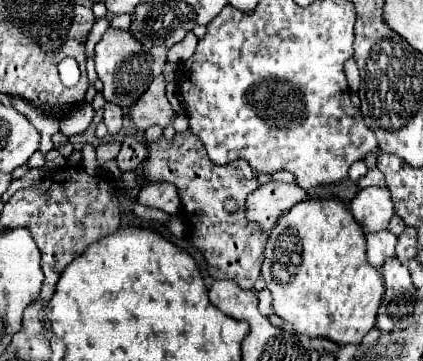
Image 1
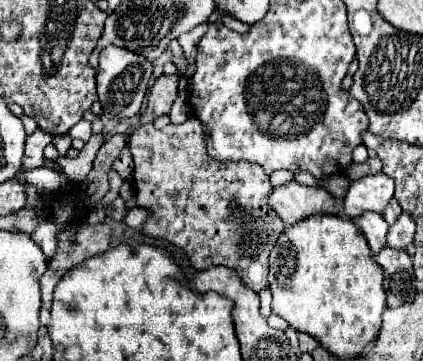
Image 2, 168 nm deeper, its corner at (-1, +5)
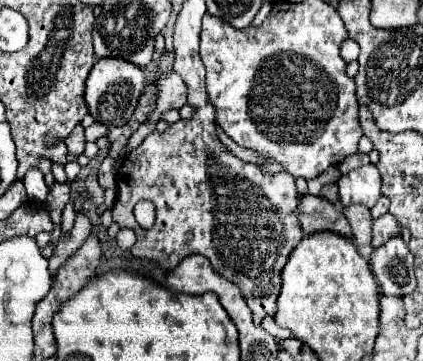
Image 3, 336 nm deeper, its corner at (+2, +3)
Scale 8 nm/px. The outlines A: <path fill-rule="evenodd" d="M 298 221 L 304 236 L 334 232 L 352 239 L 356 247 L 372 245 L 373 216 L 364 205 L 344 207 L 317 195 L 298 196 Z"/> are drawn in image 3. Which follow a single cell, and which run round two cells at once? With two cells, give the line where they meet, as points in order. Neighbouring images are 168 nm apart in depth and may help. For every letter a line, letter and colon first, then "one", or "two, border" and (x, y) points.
A: two, border (342, 208), (341, 210), (350, 228), (351, 238)

